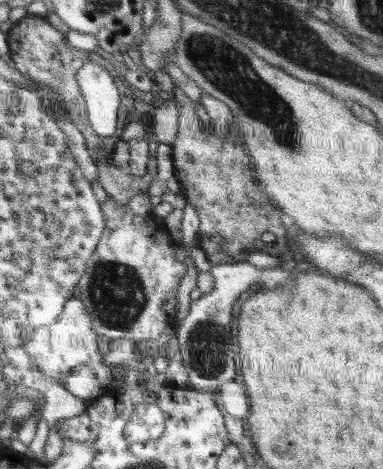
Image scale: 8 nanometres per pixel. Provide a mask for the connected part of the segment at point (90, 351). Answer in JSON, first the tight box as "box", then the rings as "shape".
{"box":[22,298,112,386],"shape":[[[72,298],[64,305],[63,313],[56,323],[48,327],[40,327],[32,334],[31,340],[22,348],[35,360],[36,367],[44,374],[56,380],[64,380],[80,366],[92,367],[97,380],[102,386],[112,383],[112,370],[105,364],[105,356],[98,349],[99,332],[96,332],[91,314],[86,309],[82,298]]]}

